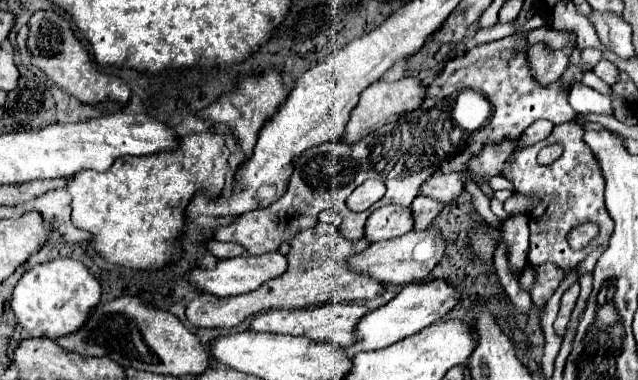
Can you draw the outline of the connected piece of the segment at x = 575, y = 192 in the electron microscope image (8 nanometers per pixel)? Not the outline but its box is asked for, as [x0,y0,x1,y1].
[504,122,614,270]

